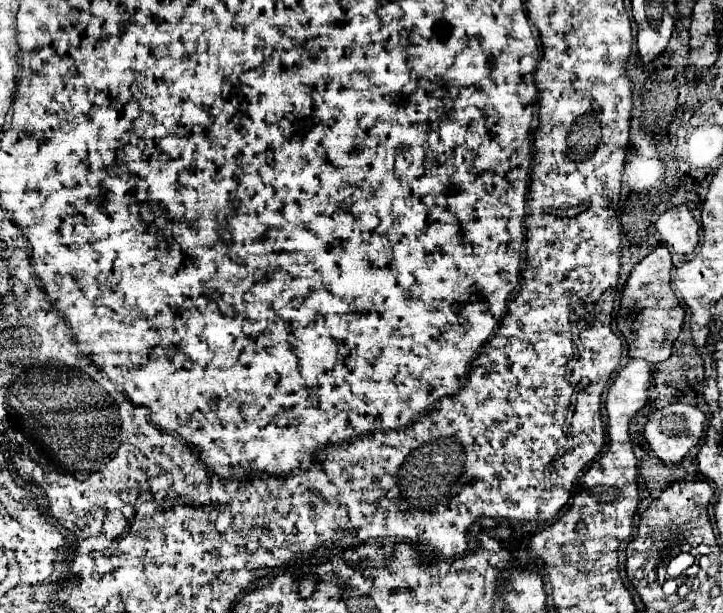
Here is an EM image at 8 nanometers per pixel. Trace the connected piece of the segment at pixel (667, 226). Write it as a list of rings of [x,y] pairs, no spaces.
[[[676,205],[662,213],[656,221],[656,229],[676,253],[688,255],[698,245],[698,223],[686,205]]]

